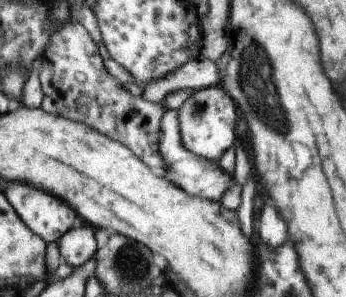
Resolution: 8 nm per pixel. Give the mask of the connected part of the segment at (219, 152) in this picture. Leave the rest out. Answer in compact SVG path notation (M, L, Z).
M221 85L194 92L187 102L178 108L184 145L204 159L220 161L222 155L234 147L240 136L239 131L243 128L236 104L233 96Z

